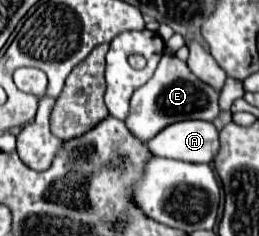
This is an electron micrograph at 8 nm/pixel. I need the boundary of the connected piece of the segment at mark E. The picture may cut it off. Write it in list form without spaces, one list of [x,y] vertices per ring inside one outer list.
[[[163,54],[153,78],[133,94],[129,118],[125,118],[125,126],[137,140],[149,142],[159,130],[163,130],[165,126],[169,126],[173,122],[191,120],[191,118],[213,120],[219,114],[217,102],[219,102],[217,90],[197,82],[197,78],[189,70],[189,66],[185,62],[181,62],[177,56]]]

